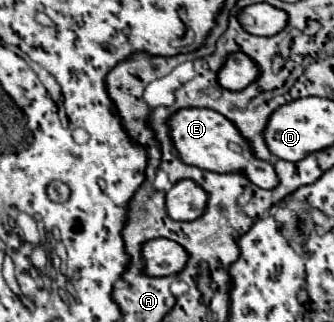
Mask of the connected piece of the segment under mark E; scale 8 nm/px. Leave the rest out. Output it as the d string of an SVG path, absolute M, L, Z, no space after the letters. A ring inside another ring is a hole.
M181 109L171 119L171 139L175 143L177 155L187 163L199 169L215 171L215 173L243 173L251 183L261 189L273 189L277 185L277 173L271 163L259 161L255 153L251 153L251 143L223 117L213 109ZM231 145L239 145L243 151L237 153Z

